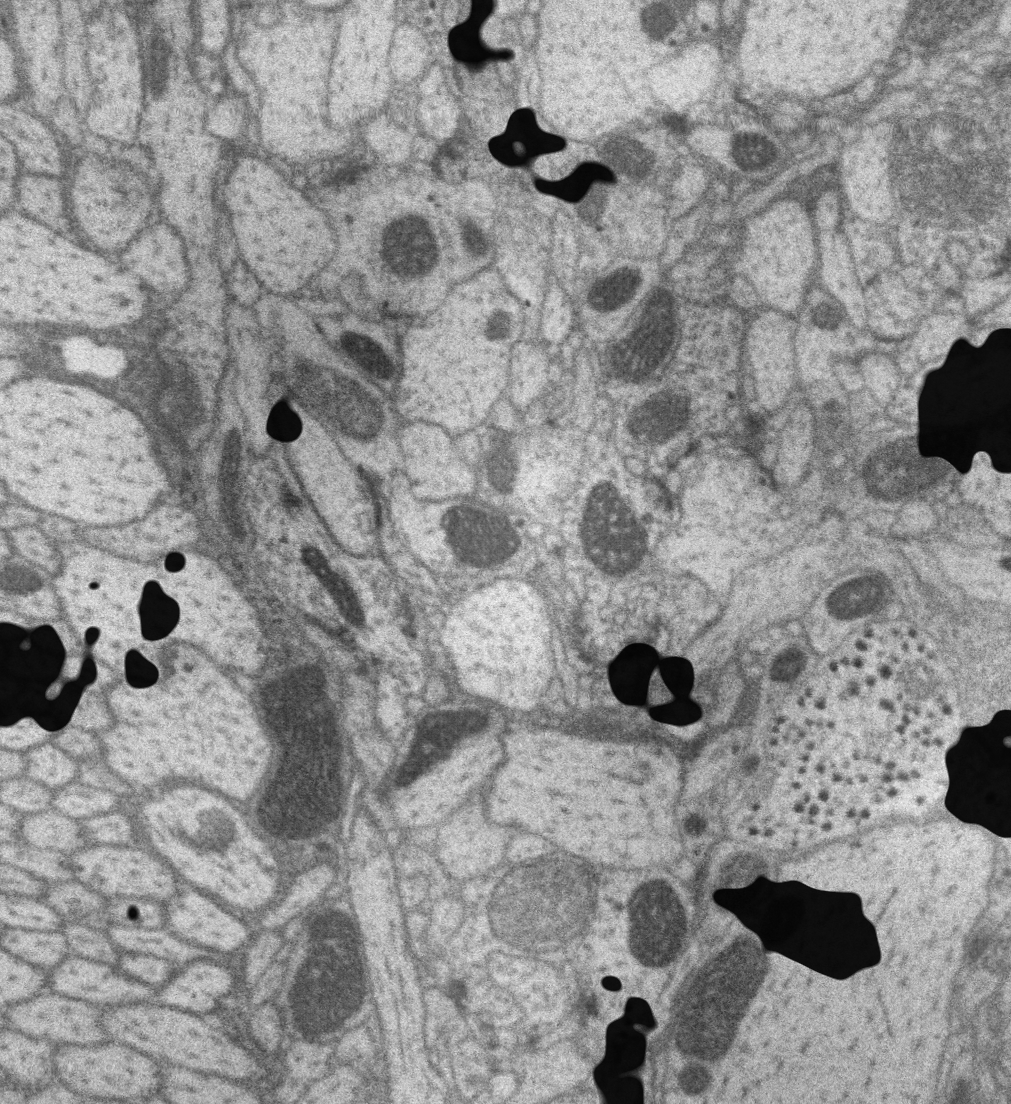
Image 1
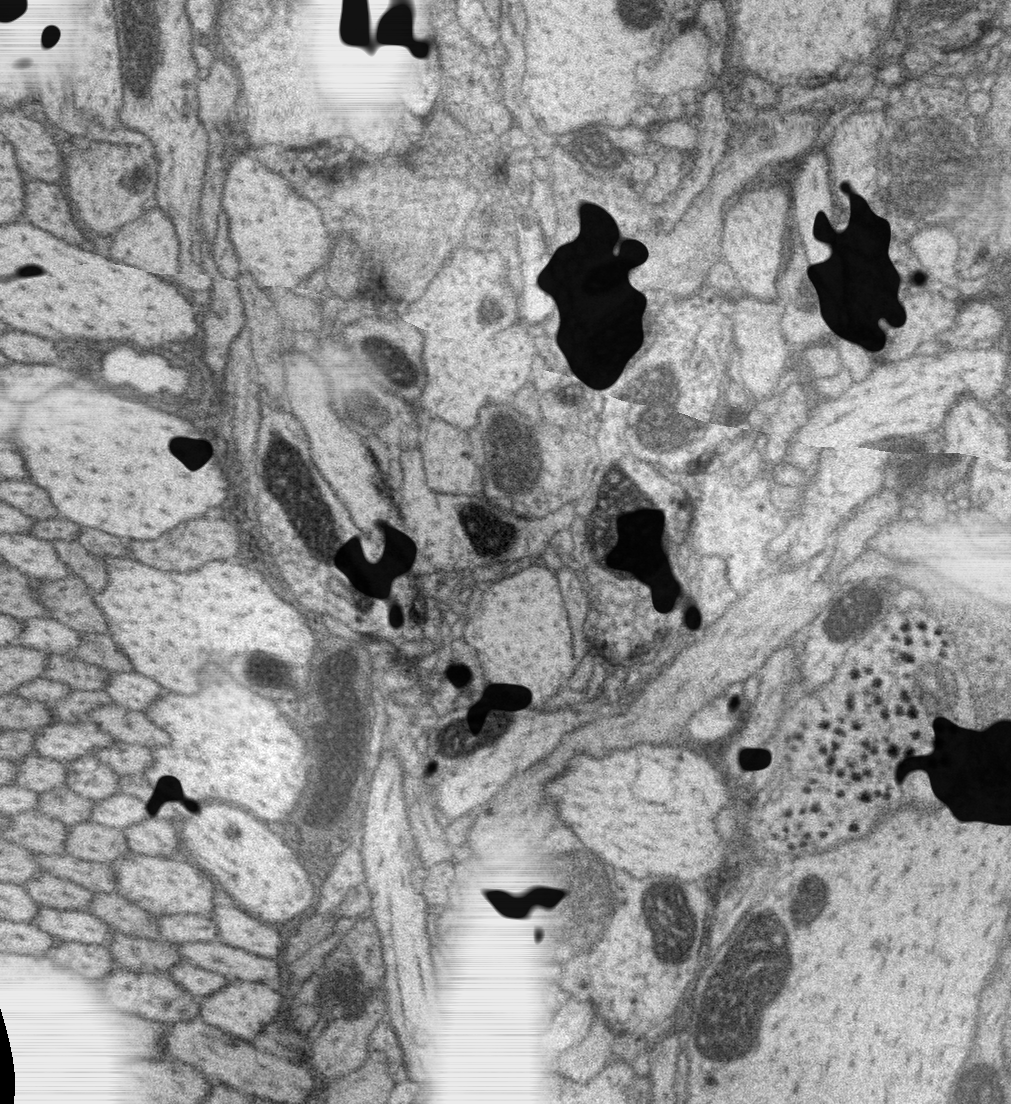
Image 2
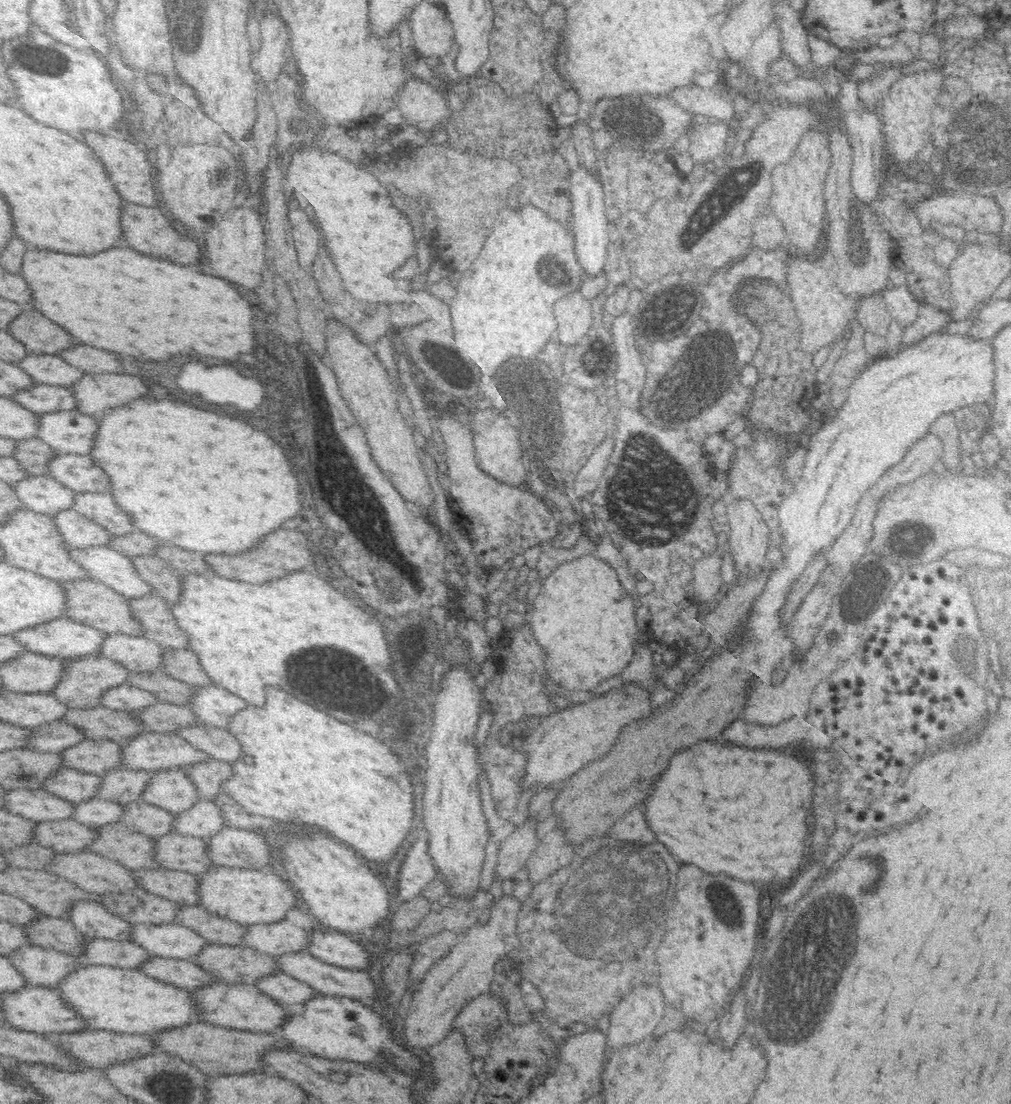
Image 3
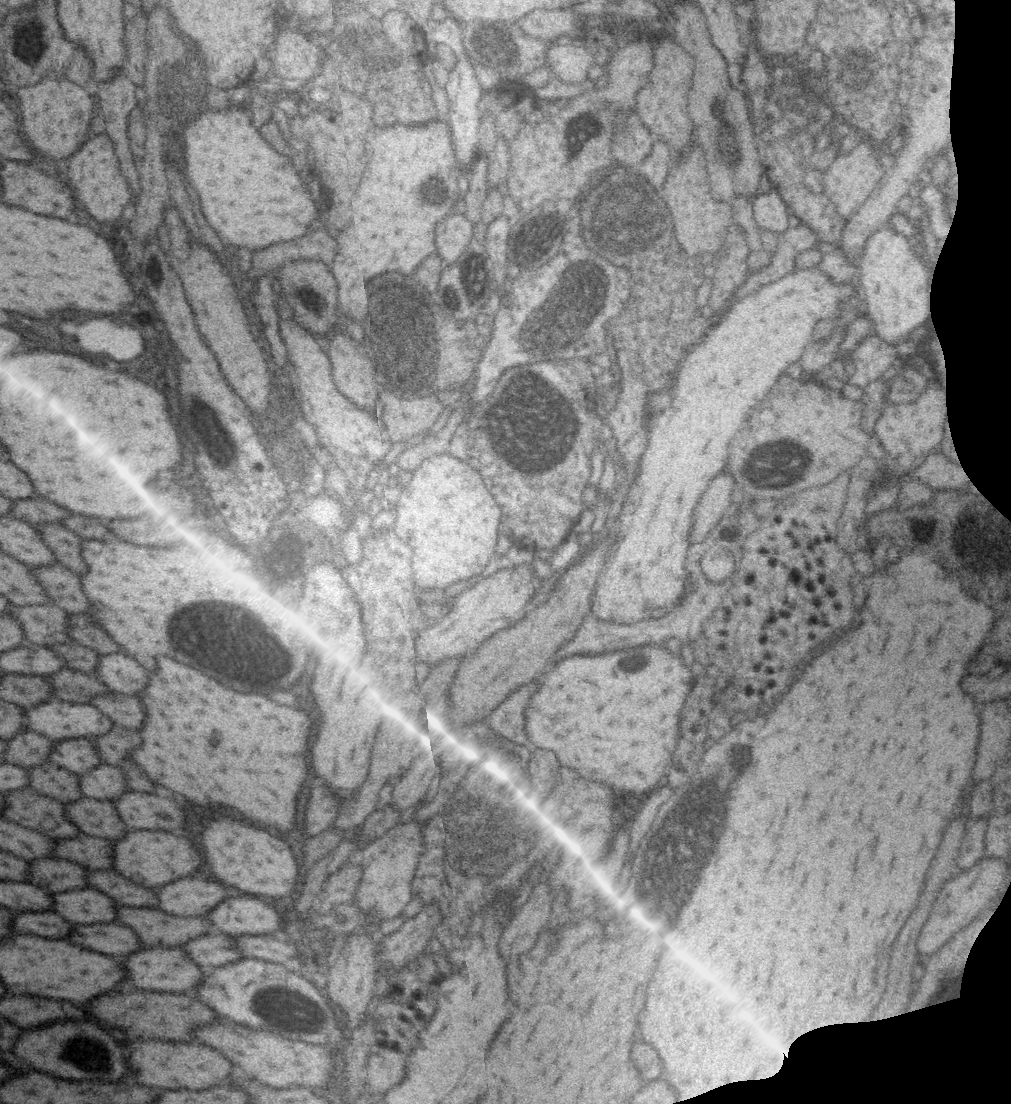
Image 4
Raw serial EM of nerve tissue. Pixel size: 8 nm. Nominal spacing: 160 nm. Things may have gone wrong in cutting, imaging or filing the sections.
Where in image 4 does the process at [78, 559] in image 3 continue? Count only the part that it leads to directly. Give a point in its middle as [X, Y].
[19, 539]

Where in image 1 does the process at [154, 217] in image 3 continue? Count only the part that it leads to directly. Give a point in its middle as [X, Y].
[42, 197]

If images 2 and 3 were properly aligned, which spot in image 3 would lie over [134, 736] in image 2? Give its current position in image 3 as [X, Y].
[190, 740]

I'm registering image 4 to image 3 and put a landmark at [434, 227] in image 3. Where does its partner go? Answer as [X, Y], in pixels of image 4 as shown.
[311, 189]

